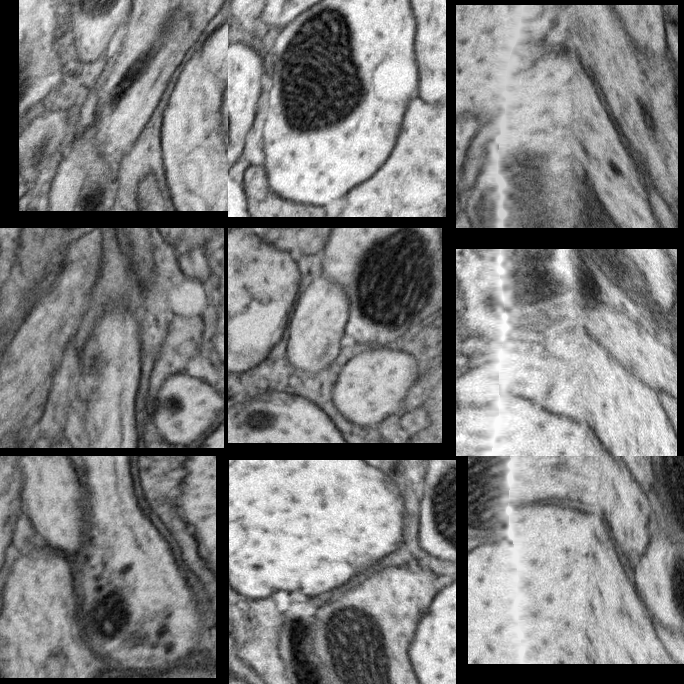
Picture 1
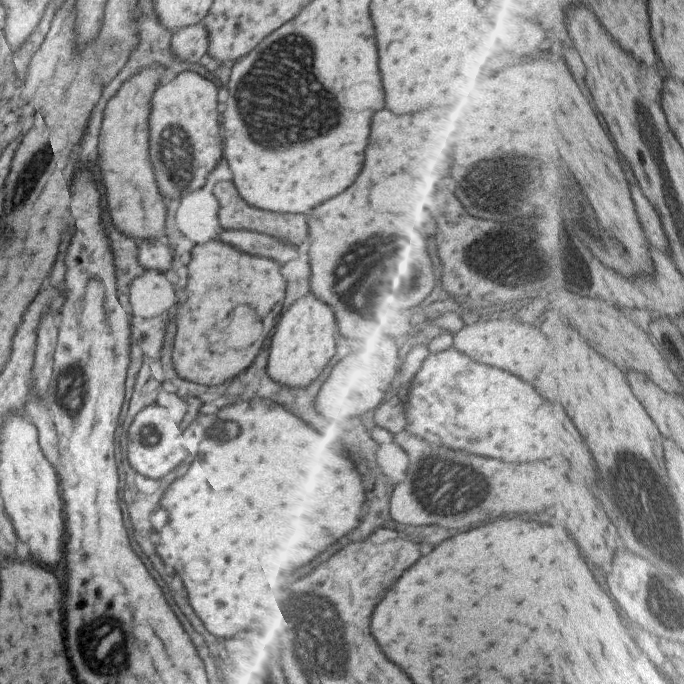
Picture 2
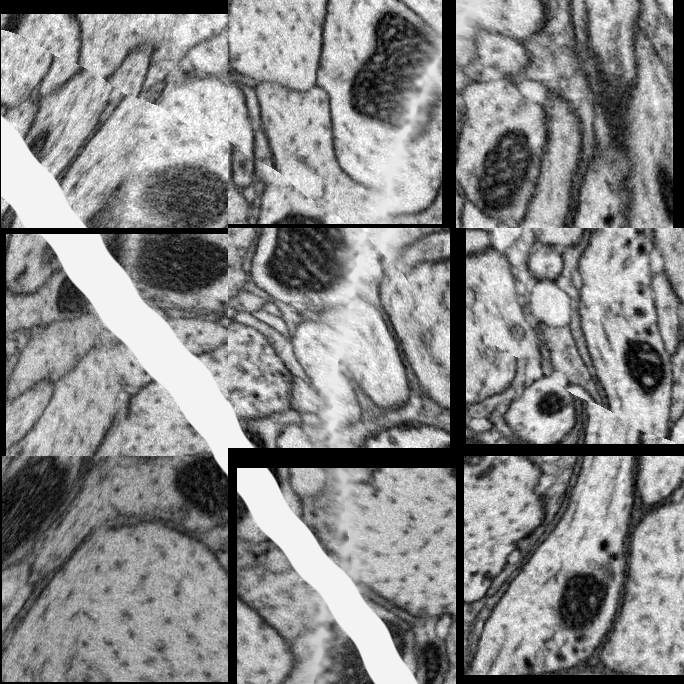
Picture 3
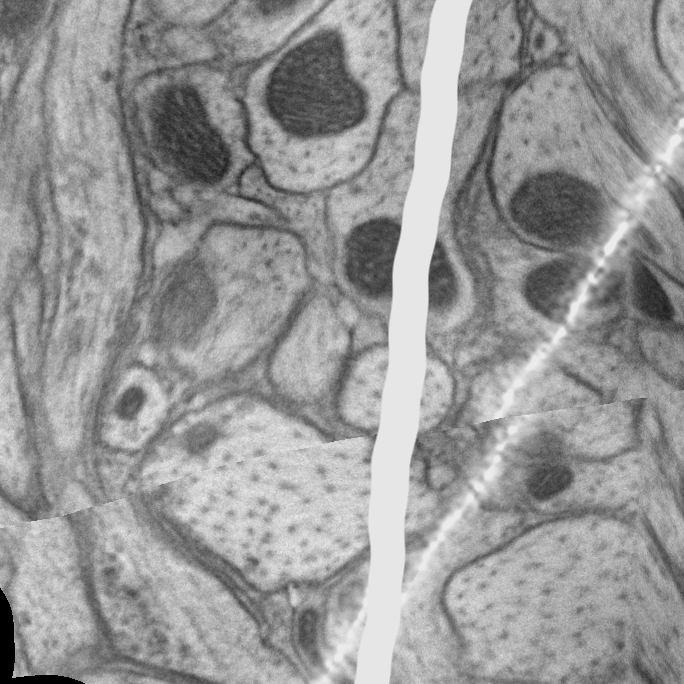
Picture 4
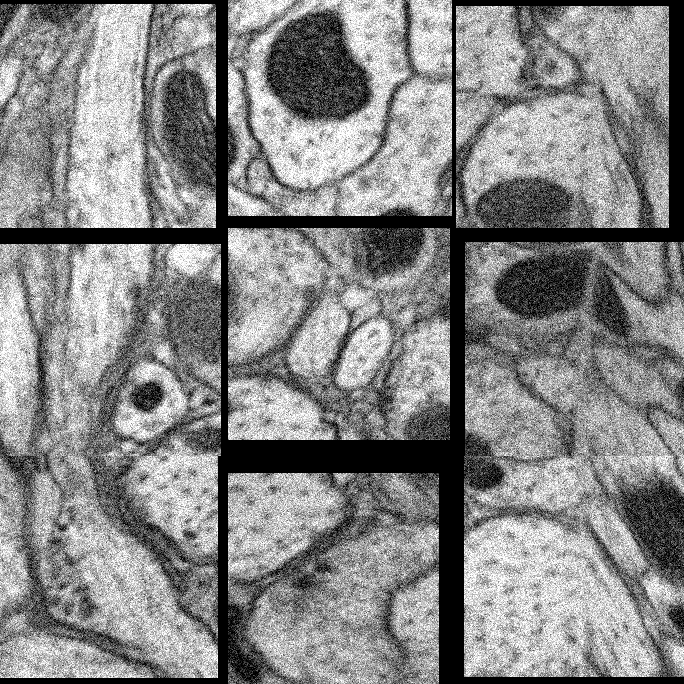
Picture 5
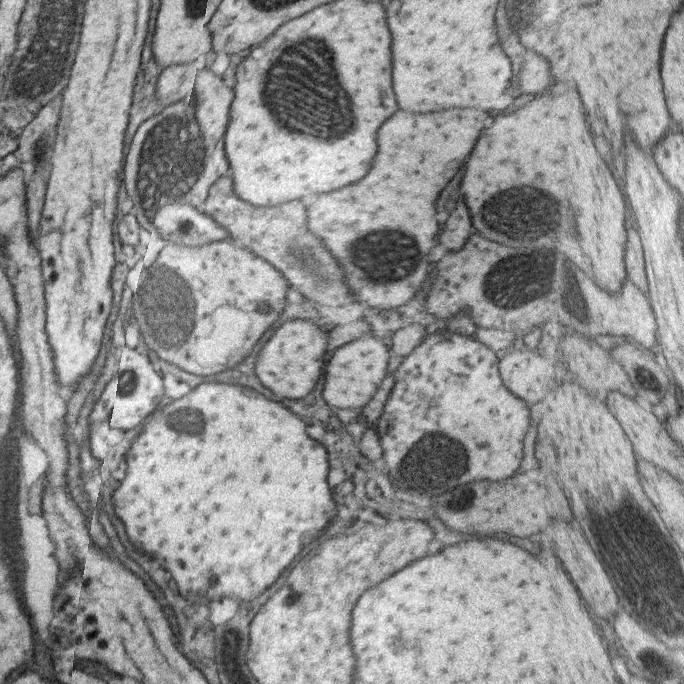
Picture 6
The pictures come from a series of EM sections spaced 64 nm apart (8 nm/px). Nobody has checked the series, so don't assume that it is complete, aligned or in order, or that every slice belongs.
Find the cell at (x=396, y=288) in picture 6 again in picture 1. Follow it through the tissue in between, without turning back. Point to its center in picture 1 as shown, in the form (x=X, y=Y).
(x=386, y=245)

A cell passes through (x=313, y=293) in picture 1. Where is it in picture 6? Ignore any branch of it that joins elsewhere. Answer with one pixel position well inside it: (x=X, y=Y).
(x=290, y=363)

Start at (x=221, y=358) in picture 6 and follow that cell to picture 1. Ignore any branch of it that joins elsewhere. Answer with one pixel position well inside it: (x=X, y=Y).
(x=254, y=286)

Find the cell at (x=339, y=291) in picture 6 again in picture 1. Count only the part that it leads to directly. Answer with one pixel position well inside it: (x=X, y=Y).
(x=266, y=209)

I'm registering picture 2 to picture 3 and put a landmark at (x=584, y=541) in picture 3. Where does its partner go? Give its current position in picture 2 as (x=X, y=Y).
(x=104, y=583)

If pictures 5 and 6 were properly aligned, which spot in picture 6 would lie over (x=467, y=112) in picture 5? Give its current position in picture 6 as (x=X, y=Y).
(x=460, y=128)

